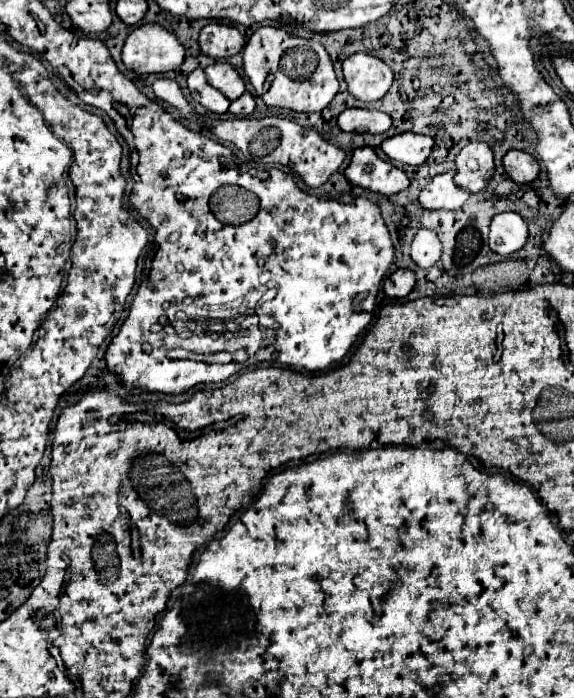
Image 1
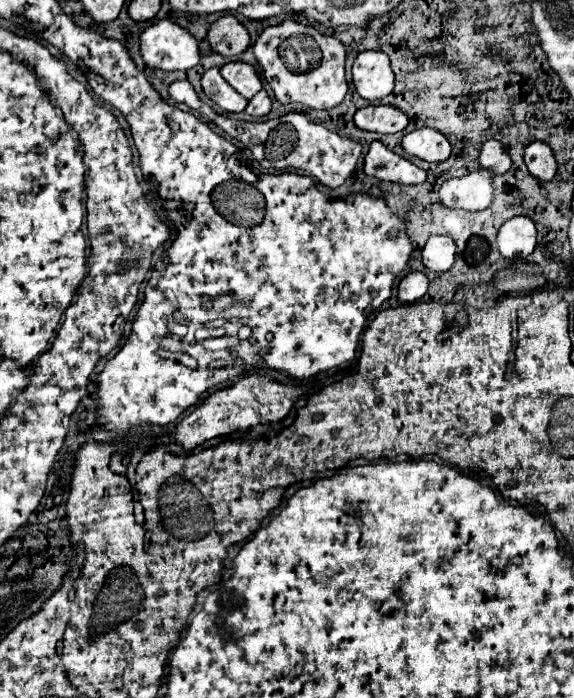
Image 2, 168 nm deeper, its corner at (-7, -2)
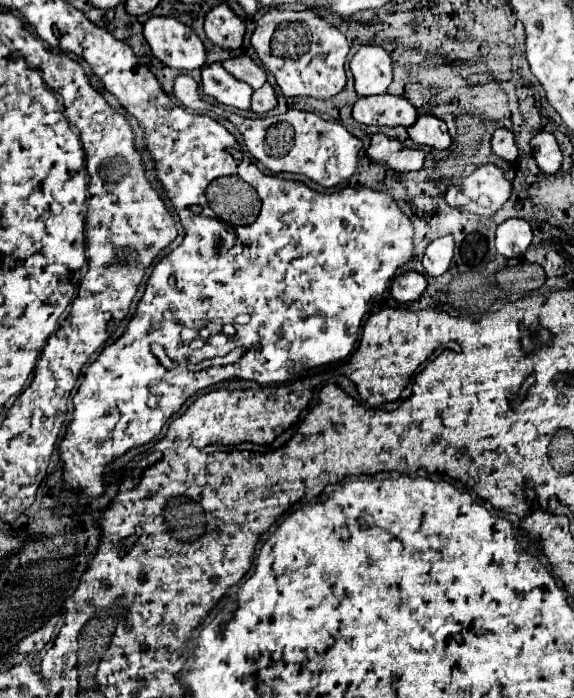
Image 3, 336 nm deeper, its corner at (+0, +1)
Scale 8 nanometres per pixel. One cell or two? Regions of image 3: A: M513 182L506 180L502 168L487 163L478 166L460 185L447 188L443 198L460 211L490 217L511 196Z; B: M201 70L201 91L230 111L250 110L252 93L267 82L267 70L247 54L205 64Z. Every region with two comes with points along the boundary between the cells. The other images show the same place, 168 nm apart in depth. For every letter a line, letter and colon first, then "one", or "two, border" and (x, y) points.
A: one
B: two, border (221, 62), (221, 66), (227, 72), (242, 80), (254, 90)

